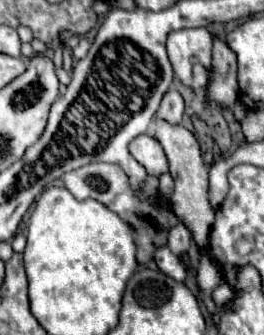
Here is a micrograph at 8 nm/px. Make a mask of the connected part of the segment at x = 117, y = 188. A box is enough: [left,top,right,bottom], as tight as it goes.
[63,163,177,263]

